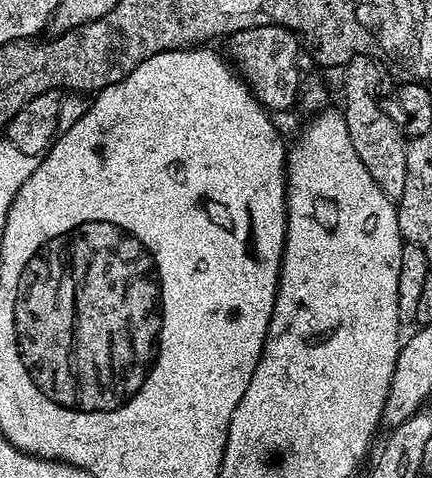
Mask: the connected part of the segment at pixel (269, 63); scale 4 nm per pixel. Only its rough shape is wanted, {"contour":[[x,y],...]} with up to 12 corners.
{"contour":[[256,25],[228,38],[228,56],[266,110],[301,89],[298,36]]}

